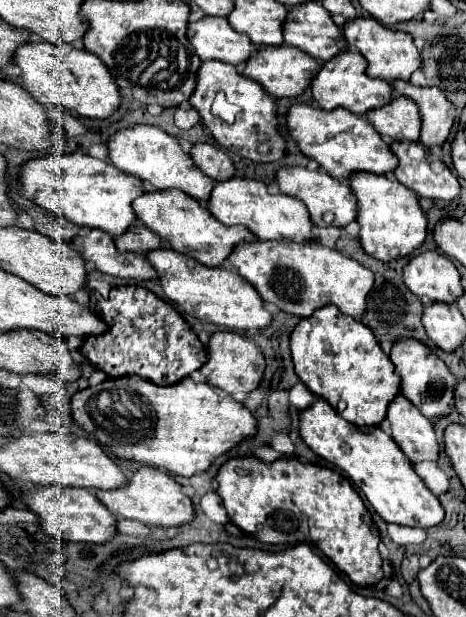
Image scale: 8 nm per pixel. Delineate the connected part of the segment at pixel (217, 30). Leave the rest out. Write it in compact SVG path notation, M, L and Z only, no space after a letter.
M203 17L197 23L189 23L187 37L197 49L201 61L217 59L223 63L241 65L257 49L247 35L237 33L223 17Z

